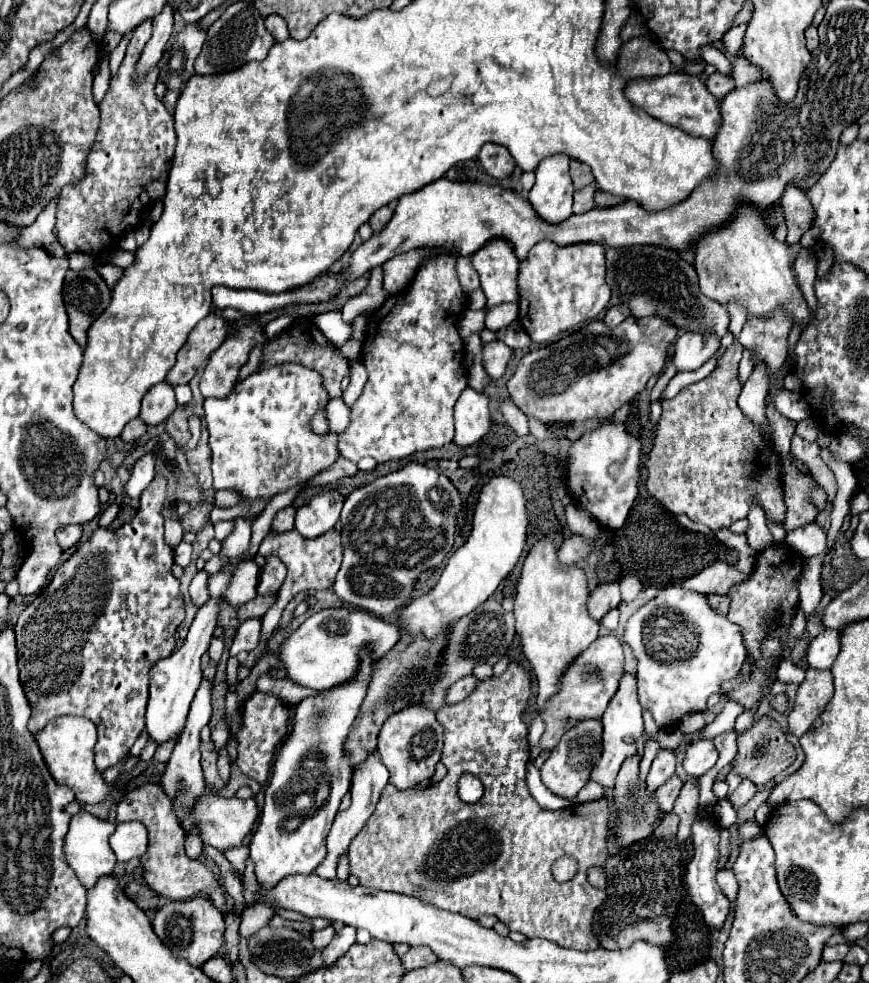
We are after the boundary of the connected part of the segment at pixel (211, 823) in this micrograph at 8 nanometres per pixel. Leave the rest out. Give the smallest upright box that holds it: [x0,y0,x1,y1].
[175,788,259,852]

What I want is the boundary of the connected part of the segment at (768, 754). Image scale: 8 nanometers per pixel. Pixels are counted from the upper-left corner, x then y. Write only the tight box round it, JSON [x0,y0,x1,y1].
[733,720,797,786]

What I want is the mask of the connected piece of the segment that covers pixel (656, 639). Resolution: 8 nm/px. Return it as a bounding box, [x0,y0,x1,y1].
[625,586,747,728]

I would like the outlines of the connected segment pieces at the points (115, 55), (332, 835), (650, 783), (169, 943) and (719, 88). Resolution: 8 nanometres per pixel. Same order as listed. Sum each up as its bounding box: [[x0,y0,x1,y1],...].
[[111,30,133,74],[315,752,389,880],[647,748,675,790],[153,896,225,966],[705,72,735,98]]

